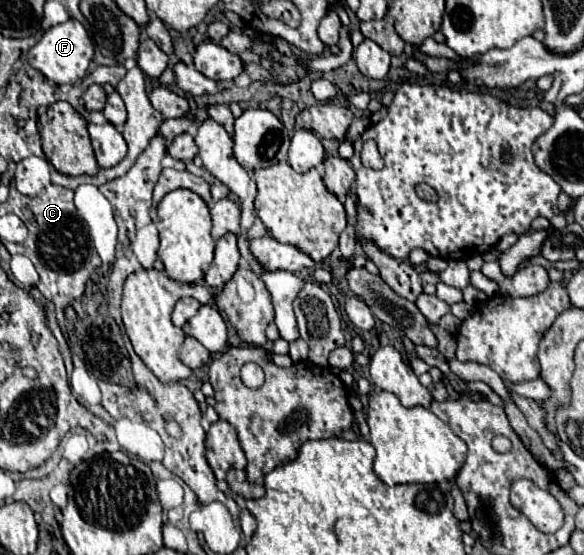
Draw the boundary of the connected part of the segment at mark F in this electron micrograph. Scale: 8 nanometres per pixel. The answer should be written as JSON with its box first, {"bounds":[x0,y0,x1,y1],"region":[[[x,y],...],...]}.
{"bounds":[28,20,94,84],"region":[[[68,20],[64,24],[58,24],[54,28],[50,28],[40,42],[30,48],[28,52],[28,62],[32,68],[36,68],[38,72],[42,72],[48,80],[56,82],[56,84],[76,84],[80,82],[86,72],[88,72],[88,64],[94,58],[94,44],[86,32],[86,28],[78,22],[78,20]]]}

